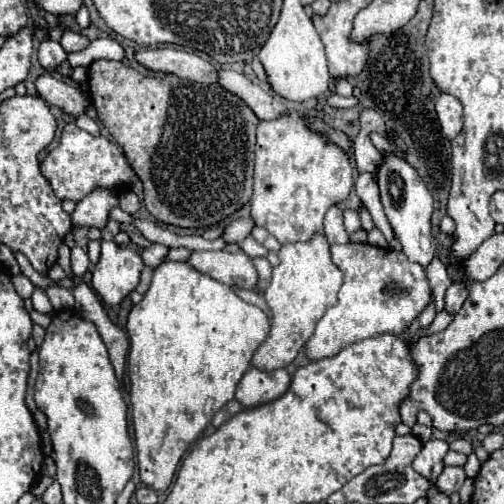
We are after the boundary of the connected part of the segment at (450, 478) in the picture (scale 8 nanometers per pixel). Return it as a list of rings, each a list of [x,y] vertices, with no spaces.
[[[448,466],[442,470],[442,474],[438,476],[436,480],[436,488],[444,494],[454,494],[460,490],[462,482],[466,480],[466,474],[464,474],[464,468],[456,468],[456,466]]]

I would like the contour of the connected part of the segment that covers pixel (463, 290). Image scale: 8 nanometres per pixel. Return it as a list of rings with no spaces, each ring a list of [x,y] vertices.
[[[452,284],[444,296],[444,302],[446,302],[444,310],[450,314],[456,314],[462,308],[466,298],[468,298],[468,288],[464,284]]]

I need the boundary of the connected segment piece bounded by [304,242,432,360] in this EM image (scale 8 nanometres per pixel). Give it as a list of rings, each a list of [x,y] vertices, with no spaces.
[[[348,242],[342,246],[330,246],[330,254],[332,262],[344,274],[344,284],[338,292],[338,304],[328,308],[304,346],[304,354],[310,360],[336,356],[346,346],[380,334],[404,336],[410,324],[420,316],[432,298],[424,268],[410,262],[404,252]]]

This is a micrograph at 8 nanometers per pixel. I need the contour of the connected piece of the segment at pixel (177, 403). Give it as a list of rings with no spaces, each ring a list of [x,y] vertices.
[[[162,262],[156,272],[154,272],[154,278],[152,278],[152,284],[148,288],[148,292],[144,294],[142,302],[136,304],[130,314],[128,314],[128,322],[126,322],[126,332],[128,332],[128,338],[130,338],[130,348],[128,352],[128,362],[126,364],[126,374],[130,381],[130,410],[132,415],[132,424],[134,424],[134,443],[136,447],[136,456],[138,456],[138,470],[140,470],[140,480],[144,482],[146,486],[154,488],[154,490],[168,490],[172,478],[174,478],[174,472],[176,472],[176,466],[180,462],[180,458],[184,456],[184,452],[188,450],[188,446],[193,444],[202,434],[208,424],[211,423],[214,415],[228,400],[234,398],[234,392],[236,392],[236,386],[240,382],[240,378],[244,376],[244,372],[250,368],[250,360],[252,360],[252,354],[254,350],[266,340],[268,332],[270,332],[270,322],[268,322],[268,316],[240,300],[230,286],[206,276],[206,274],[200,274],[196,272],[192,266],[188,266],[186,262]]]

